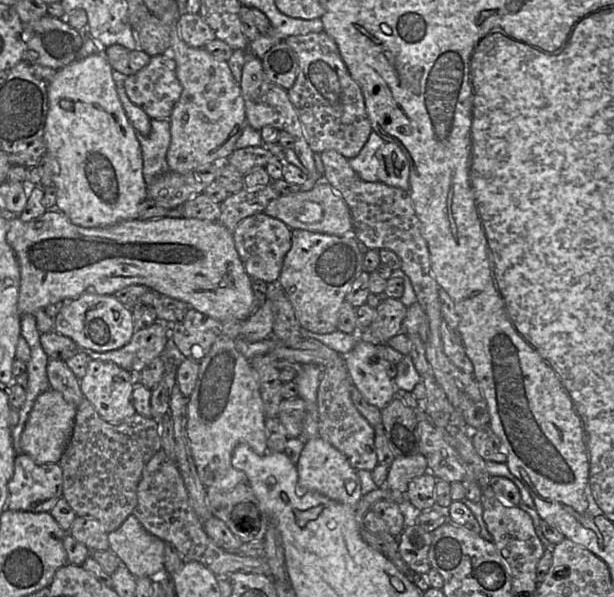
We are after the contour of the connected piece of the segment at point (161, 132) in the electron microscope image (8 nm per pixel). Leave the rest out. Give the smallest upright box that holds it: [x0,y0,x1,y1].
[136,120,171,186]

